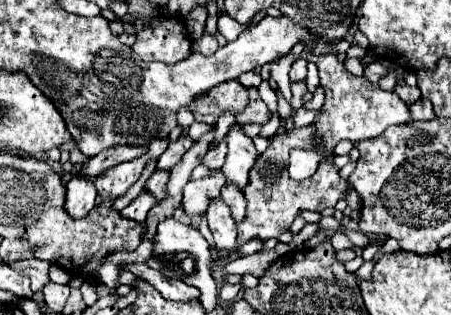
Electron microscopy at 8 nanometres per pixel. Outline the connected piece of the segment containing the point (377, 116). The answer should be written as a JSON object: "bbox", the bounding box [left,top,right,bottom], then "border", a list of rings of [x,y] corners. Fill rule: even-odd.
{"bbox":[289,53,411,179],"border":[[[335,53],[313,57],[313,63],[319,69],[319,79],[321,79],[321,89],[325,91],[325,105],[321,107],[321,113],[315,117],[313,127],[313,143],[315,151],[291,151],[289,157],[289,177],[291,179],[307,179],[311,177],[323,157],[333,153],[333,147],[341,139],[349,139],[353,143],[363,141],[363,139],[375,139],[379,137],[389,125],[403,125],[405,121],[411,121],[407,115],[407,105],[399,99],[395,91],[383,91],[379,85],[363,81],[363,77],[355,77],[347,73],[343,63],[337,59]]]}

